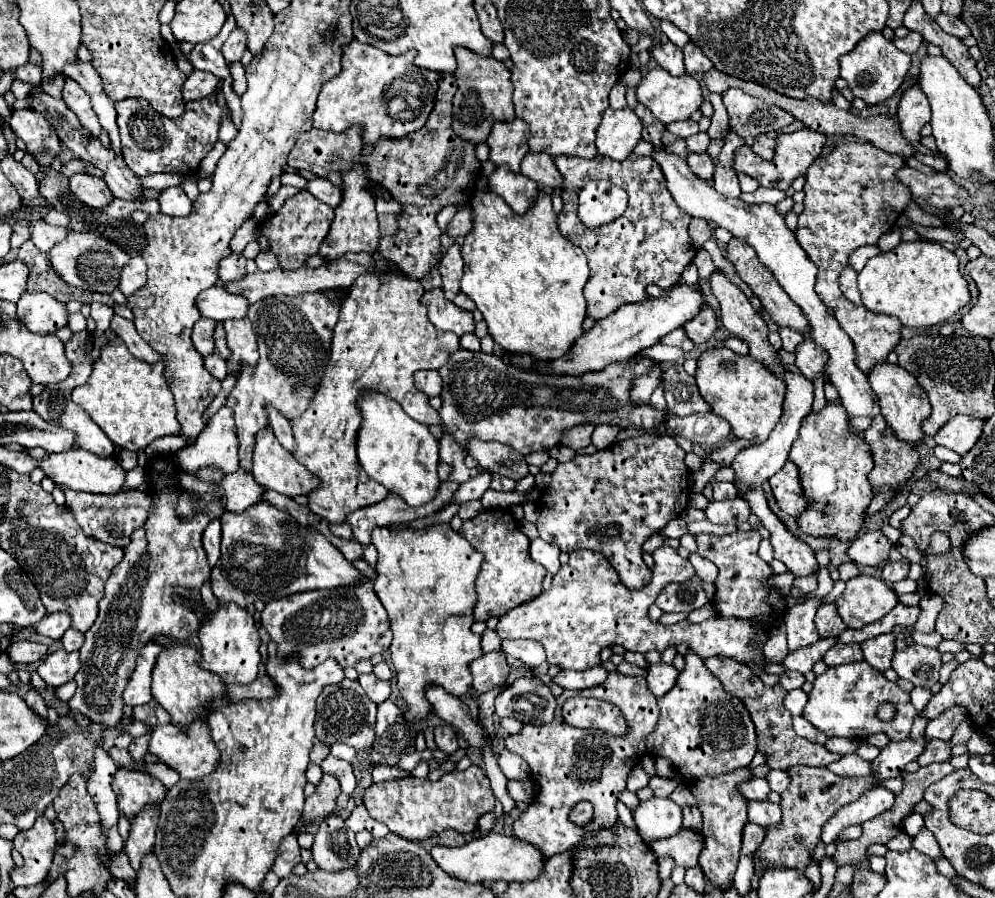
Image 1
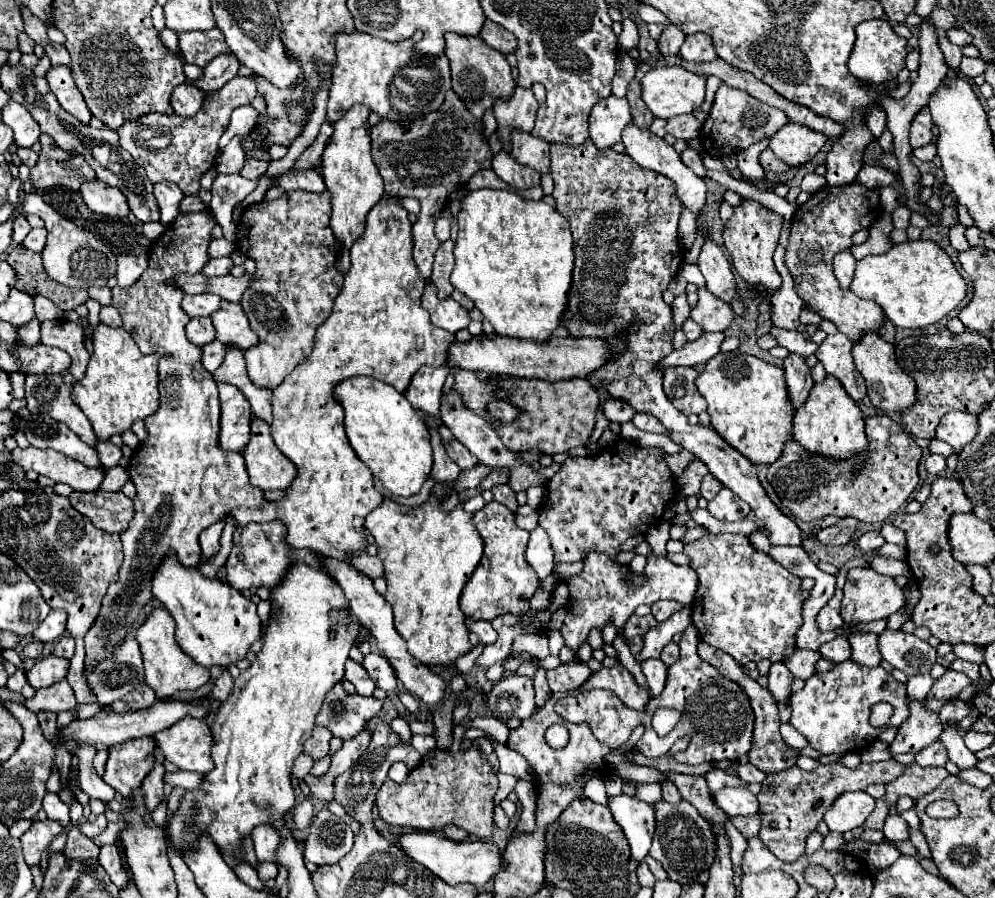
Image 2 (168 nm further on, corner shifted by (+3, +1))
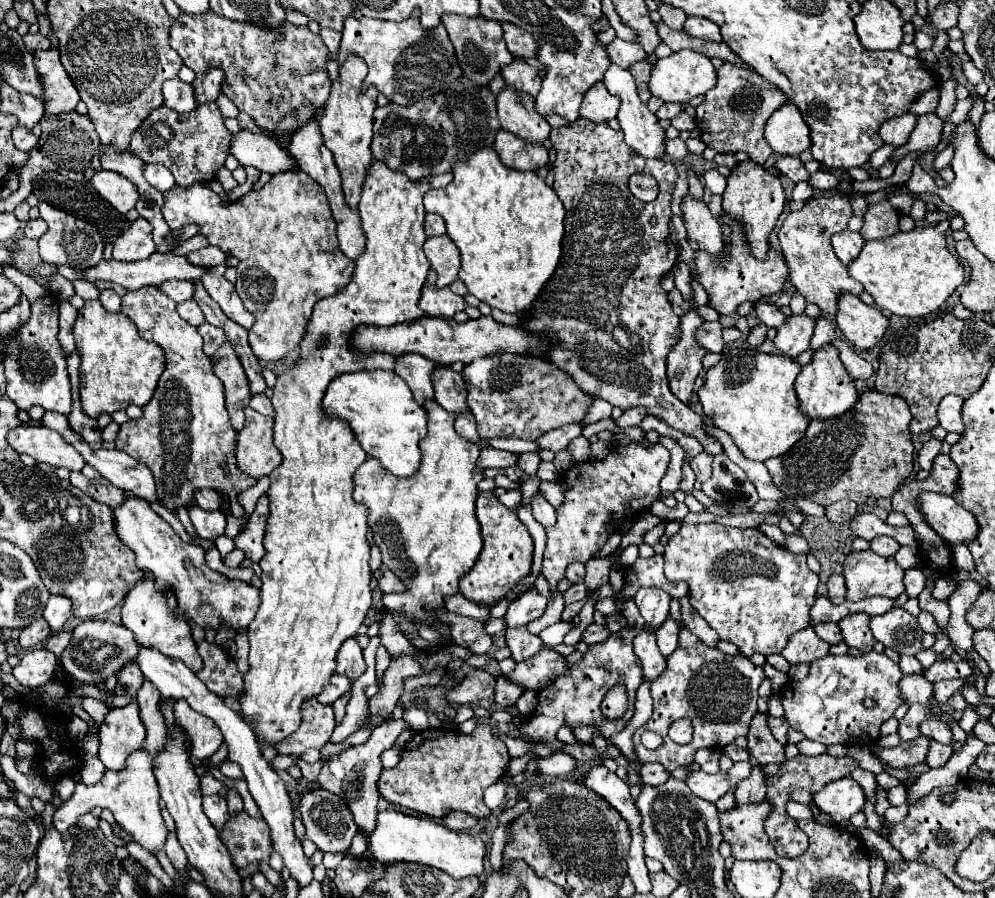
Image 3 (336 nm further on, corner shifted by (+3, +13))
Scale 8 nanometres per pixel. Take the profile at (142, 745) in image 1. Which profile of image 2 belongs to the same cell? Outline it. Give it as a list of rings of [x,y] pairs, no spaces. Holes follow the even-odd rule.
[[[152,738],[128,740],[124,744],[112,746],[106,762],[106,772],[102,776],[104,782],[124,798],[130,798],[152,770],[154,746],[156,744]]]

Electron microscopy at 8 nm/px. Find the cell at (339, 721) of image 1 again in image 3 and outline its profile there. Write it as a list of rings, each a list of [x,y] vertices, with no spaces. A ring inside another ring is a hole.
[[[332,674],[332,680],[328,682],[328,688],[324,688],[324,692],[320,692],[318,702],[322,702],[322,704],[334,704],[334,700],[340,698],[348,688],[350,688],[350,680],[346,676]]]

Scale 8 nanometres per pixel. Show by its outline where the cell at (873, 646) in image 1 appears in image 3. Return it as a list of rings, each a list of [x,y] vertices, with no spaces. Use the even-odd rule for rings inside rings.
[[[856,612],[850,616],[844,616],[844,620],[840,620],[840,630],[844,636],[844,642],[852,648],[858,648],[860,652],[870,652],[876,644],[870,628],[868,628],[870,616],[864,612]]]

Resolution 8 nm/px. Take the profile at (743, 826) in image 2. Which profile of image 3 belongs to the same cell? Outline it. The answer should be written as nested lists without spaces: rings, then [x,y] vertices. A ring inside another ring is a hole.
[[[760,766],[752,768],[752,774],[748,780],[742,780],[736,786],[736,804],[754,804],[766,798],[766,784],[764,784],[764,772]]]

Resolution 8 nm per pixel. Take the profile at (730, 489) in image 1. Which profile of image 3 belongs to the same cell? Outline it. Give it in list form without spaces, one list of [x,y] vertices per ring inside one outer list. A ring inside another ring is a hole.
[[[700,452],[690,460],[690,468],[694,470],[698,482],[706,482],[712,476],[712,456],[708,456],[708,452]]]

